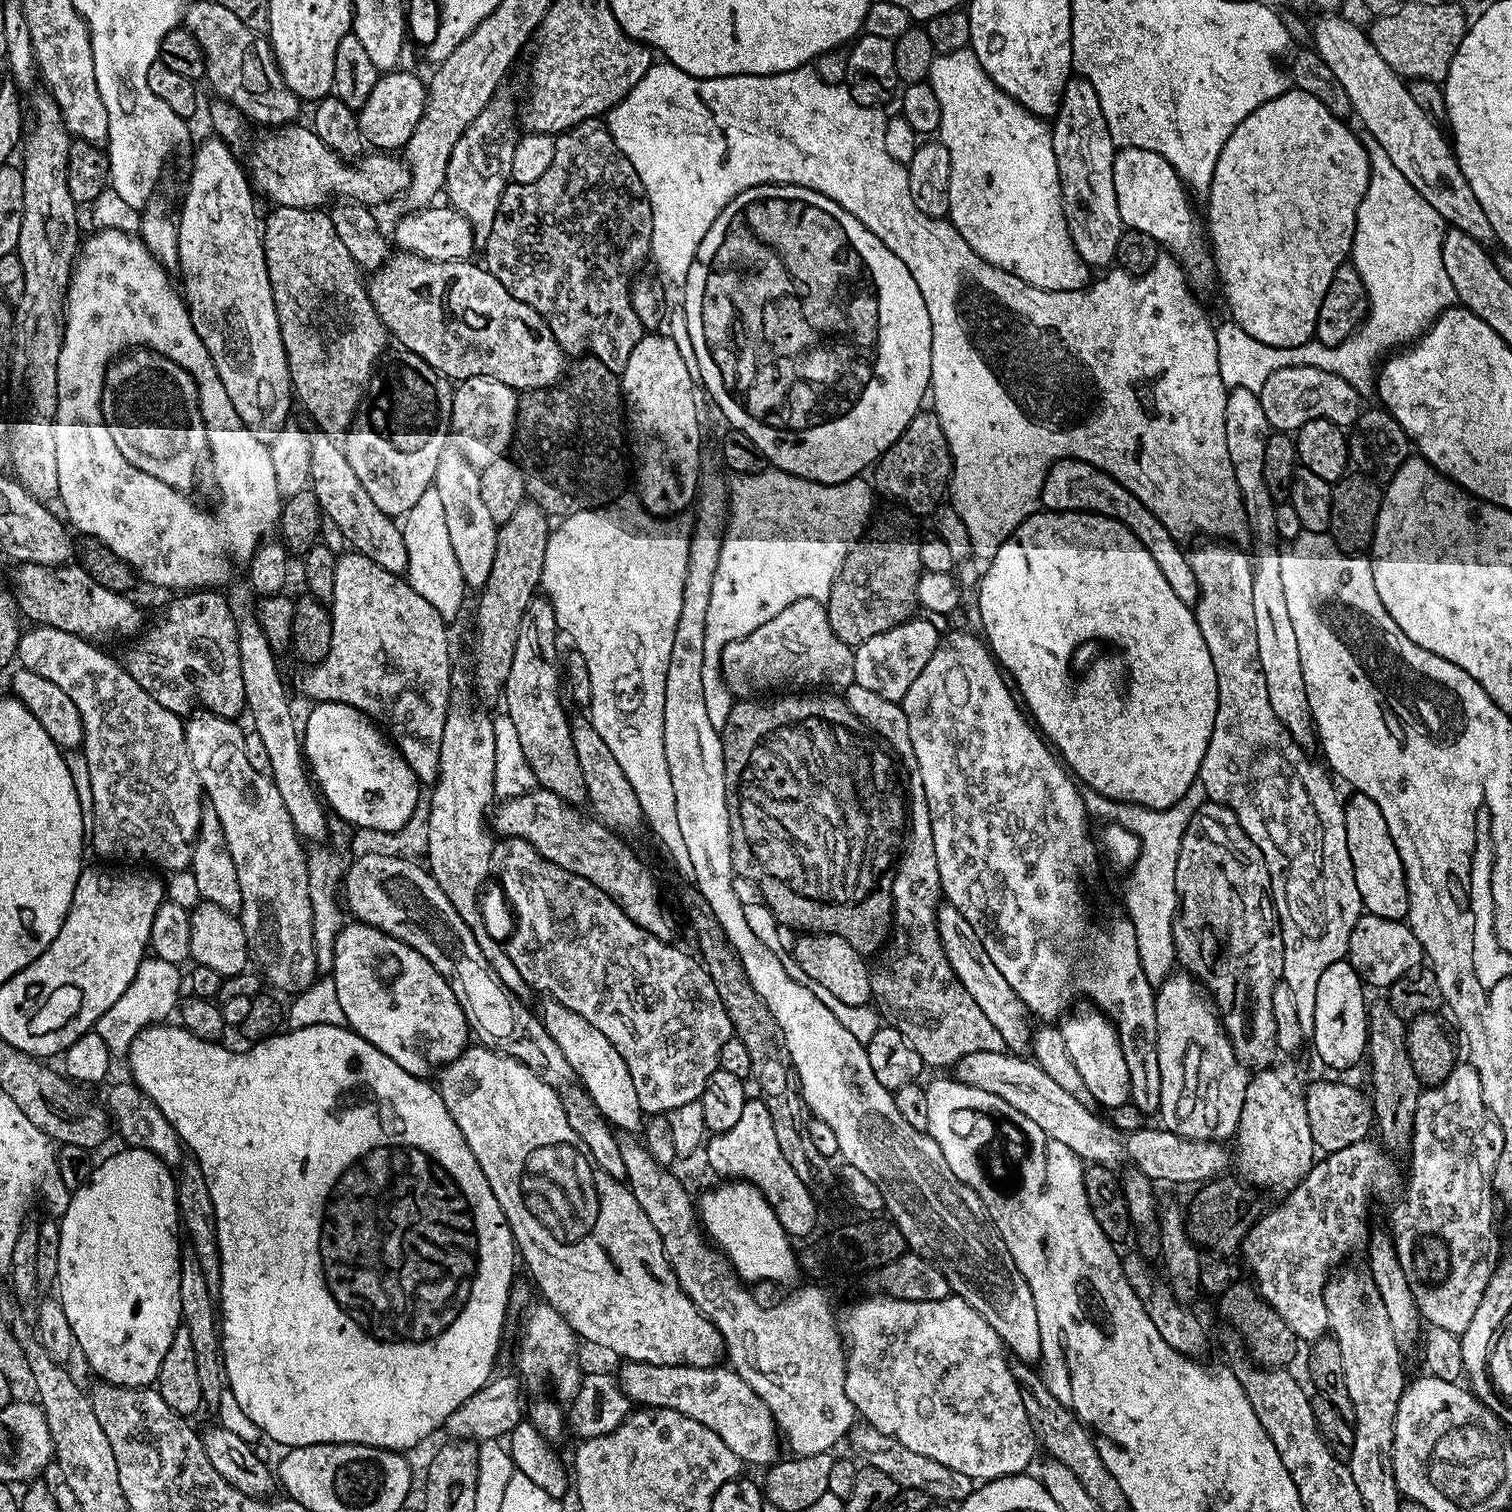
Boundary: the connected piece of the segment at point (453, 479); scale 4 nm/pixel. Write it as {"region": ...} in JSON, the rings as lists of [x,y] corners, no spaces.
{"region":[[[459,450],[441,451],[440,460],[436,464],[434,486],[438,490],[438,498],[442,498],[442,510],[446,514],[446,534],[450,536],[450,547],[454,550],[458,570],[462,570],[465,585],[469,589],[483,589],[484,583],[490,578],[490,566],[494,562],[498,525],[494,518],[490,518],[486,505],[482,503],[477,465],[470,463]]]}

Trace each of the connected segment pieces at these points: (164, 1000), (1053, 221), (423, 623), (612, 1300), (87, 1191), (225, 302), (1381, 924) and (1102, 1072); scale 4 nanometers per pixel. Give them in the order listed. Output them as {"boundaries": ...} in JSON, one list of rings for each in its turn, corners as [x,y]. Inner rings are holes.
{"boundaries":[[[[148,954],[144,961],[138,966],[138,974],[134,974],[134,982],[126,986],[126,994],[98,1018],[95,1032],[102,1042],[106,1042],[106,1050],[110,1050],[113,1058],[127,1057],[134,1038],[144,1028],[151,1024],[158,1024],[169,1019],[168,1016],[177,1011],[181,1003],[180,996],[180,971],[181,969],[170,962],[162,962],[162,958]]],[[[971,47],[937,55],[936,60],[930,66],[928,80],[933,93],[937,95],[938,102],[941,104],[941,122],[938,136],[944,145],[948,147],[948,153],[950,154],[950,182],[946,193],[948,201],[946,214],[958,230],[958,234],[962,234],[962,238],[966,238],[966,242],[974,250],[974,254],[978,254],[986,262],[990,262],[1010,274],[1022,278],[1022,282],[1030,282],[1030,286],[1038,286],[1047,292],[1069,292],[1070,290],[1085,287],[1090,280],[1090,275],[1088,276],[1090,268],[1089,265],[1084,263],[1084,259],[1078,254],[1075,246],[1072,245],[1072,228],[1070,227],[1069,217],[1066,215],[1066,201],[1060,182],[1058,162],[1052,149],[1052,129],[1049,121],[1035,116],[1024,105],[1018,103],[1013,96],[1005,94],[992,81],[986,69],[981,66],[976,55],[972,53]]],[[[348,550],[348,553],[337,555],[336,569],[334,570],[334,590],[330,595],[330,611],[332,614],[332,645],[327,656],[311,669],[309,676],[304,680],[304,692],[316,702],[325,700],[333,700],[339,704],[349,704],[363,712],[365,716],[371,718],[377,725],[382,726],[383,731],[389,737],[394,738],[394,743],[404,761],[410,766],[410,770],[414,770],[414,774],[419,778],[421,785],[428,786],[436,779],[436,775],[440,773],[440,747],[442,746],[442,730],[446,722],[446,714],[448,713],[448,697],[453,689],[452,674],[454,665],[452,665],[452,656],[448,653],[448,628],[449,625],[438,614],[438,610],[434,610],[434,606],[430,606],[430,602],[426,602],[426,598],[422,598],[422,594],[418,594],[418,590],[414,590],[408,584],[407,579],[403,575],[391,572],[390,570],[382,570],[382,566],[378,566],[378,562],[370,562],[370,558],[366,558],[362,553],[355,550]]],[[[483,1046],[465,1048],[448,1070],[449,1072],[438,1080],[438,1087],[446,1102],[446,1110],[454,1118],[458,1130],[462,1130],[462,1138],[466,1138],[466,1146],[470,1146],[470,1150],[482,1170],[484,1180],[490,1182],[490,1190],[494,1194],[494,1198],[498,1198],[498,1206],[502,1206],[508,1219],[519,1259],[528,1267],[528,1272],[532,1275],[537,1290],[544,1295],[541,1296],[543,1303],[557,1308],[581,1341],[589,1340],[590,1343],[597,1344],[598,1347],[605,1348],[606,1351],[613,1352],[616,1356],[621,1356],[621,1361],[680,1367],[710,1368],[719,1365],[725,1359],[724,1339],[718,1334],[715,1326],[697,1310],[694,1302],[690,1302],[690,1298],[676,1281],[676,1276],[672,1273],[672,1267],[664,1253],[662,1238],[658,1238],[658,1230],[654,1230],[654,1226],[651,1224],[650,1218],[646,1218],[642,1206],[638,1206],[631,1188],[627,1183],[606,1174],[606,1170],[602,1170],[602,1166],[598,1166],[598,1162],[594,1162],[594,1154],[590,1154],[586,1142],[582,1142],[582,1138],[578,1138],[578,1134],[574,1134],[574,1126],[570,1126],[570,1122],[566,1122],[566,1110],[560,1101],[560,1092],[551,1088],[546,1082],[542,1082],[542,1078],[538,1078],[538,1074],[534,1074],[534,1070],[530,1070],[522,1062],[495,1052],[493,1048]]],[[[125,1147],[124,1152],[116,1152],[104,1161],[97,1163],[92,1169],[92,1177],[80,1188],[71,1193],[70,1199],[59,1217],[60,1249],[58,1250],[58,1274],[55,1283],[60,1284],[58,1299],[65,1311],[66,1319],[73,1331],[75,1347],[84,1355],[84,1360],[100,1375],[105,1384],[117,1384],[123,1388],[147,1388],[155,1385],[156,1375],[162,1366],[162,1358],[166,1358],[166,1350],[170,1350],[170,1342],[174,1342],[174,1334],[182,1327],[179,1280],[182,1245],[182,1223],[179,1206],[176,1203],[177,1177],[173,1169],[165,1164],[159,1156],[149,1152],[147,1148]]],[[[211,138],[212,140],[204,140],[200,144],[200,149],[196,152],[196,157],[192,160],[192,177],[188,180],[188,193],[184,196],[184,209],[178,215],[178,223],[176,226],[176,258],[178,261],[178,269],[184,275],[184,288],[182,284],[182,295],[185,304],[188,305],[188,313],[194,322],[194,330],[198,334],[198,338],[202,338],[202,342],[206,346],[206,350],[212,359],[212,366],[218,370],[218,374],[222,380],[222,385],[226,386],[226,393],[230,396],[230,400],[234,404],[235,410],[238,412],[239,418],[245,425],[257,426],[267,418],[271,412],[276,412],[279,408],[284,408],[288,404],[288,392],[290,396],[290,373],[288,371],[288,354],[284,349],[284,338],[280,329],[280,318],[276,313],[276,303],[274,302],[274,294],[272,293],[272,283],[268,277],[268,267],[266,266],[266,258],[264,257],[264,242],[262,239],[261,229],[258,227],[258,216],[256,220],[256,204],[252,201],[254,197],[253,189],[250,187],[249,177],[246,175],[245,169],[236,162],[233,149],[229,148],[223,140],[219,138]]],[[[1363,913],[1351,930],[1346,959],[1365,987],[1387,990],[1398,978],[1421,967],[1425,955],[1424,947],[1405,921],[1378,918],[1376,915]]],[[[1099,1011],[1080,1012],[1069,1018],[1065,1024],[1059,1025],[1062,1038],[1066,1042],[1066,1051],[1071,1061],[1078,1068],[1082,1082],[1086,1082],[1087,1089],[1100,1106],[1111,1110],[1129,1103],[1132,1091],[1130,1090],[1130,1074],[1126,1066],[1124,1051],[1120,1045],[1120,1036],[1111,1020]]]]}

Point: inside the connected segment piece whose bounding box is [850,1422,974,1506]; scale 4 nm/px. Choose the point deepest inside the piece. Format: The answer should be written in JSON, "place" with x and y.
{"place":[908,1469]}

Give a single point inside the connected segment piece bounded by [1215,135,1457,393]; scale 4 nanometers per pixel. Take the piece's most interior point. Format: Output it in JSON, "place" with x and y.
{"place":[1398,247]}

